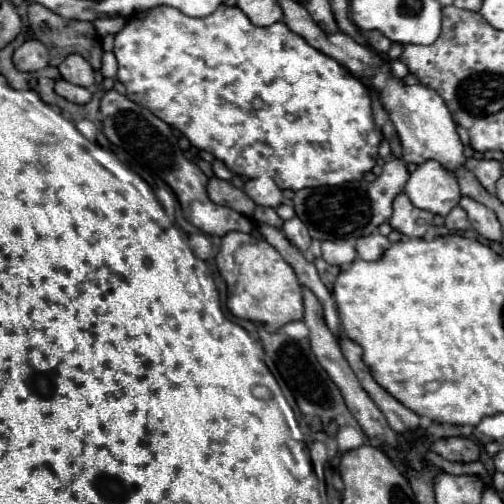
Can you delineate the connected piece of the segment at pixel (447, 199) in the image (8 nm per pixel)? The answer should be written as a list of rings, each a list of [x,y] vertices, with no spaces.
[[[427,160],[417,166],[405,184],[405,194],[417,208],[447,216],[461,200],[455,176],[439,162]]]

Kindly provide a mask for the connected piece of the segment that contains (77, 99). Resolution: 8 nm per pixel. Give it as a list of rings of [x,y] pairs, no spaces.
[[[57,80],[55,82],[55,92],[59,96],[63,96],[65,100],[75,102],[75,104],[87,104],[91,100],[91,92],[87,88],[77,86],[77,84],[71,84],[67,80]]]

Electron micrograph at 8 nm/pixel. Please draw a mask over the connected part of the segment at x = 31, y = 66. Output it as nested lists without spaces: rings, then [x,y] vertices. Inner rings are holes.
[[[27,40],[15,50],[13,64],[21,72],[35,72],[49,64],[49,52],[39,40]]]

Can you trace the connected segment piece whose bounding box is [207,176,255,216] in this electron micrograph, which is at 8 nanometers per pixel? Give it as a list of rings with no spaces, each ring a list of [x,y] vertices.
[[[211,178],[209,180],[209,186],[207,186],[207,192],[209,192],[209,198],[215,202],[215,204],[221,204],[221,206],[229,206],[245,216],[251,216],[253,210],[255,210],[255,202],[239,188],[235,188],[231,182],[225,182],[221,178]]]

